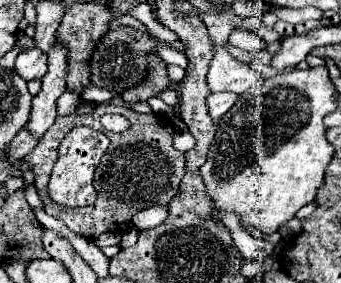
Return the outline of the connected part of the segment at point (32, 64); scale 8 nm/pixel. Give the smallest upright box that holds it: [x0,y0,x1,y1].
[16,48,46,82]

